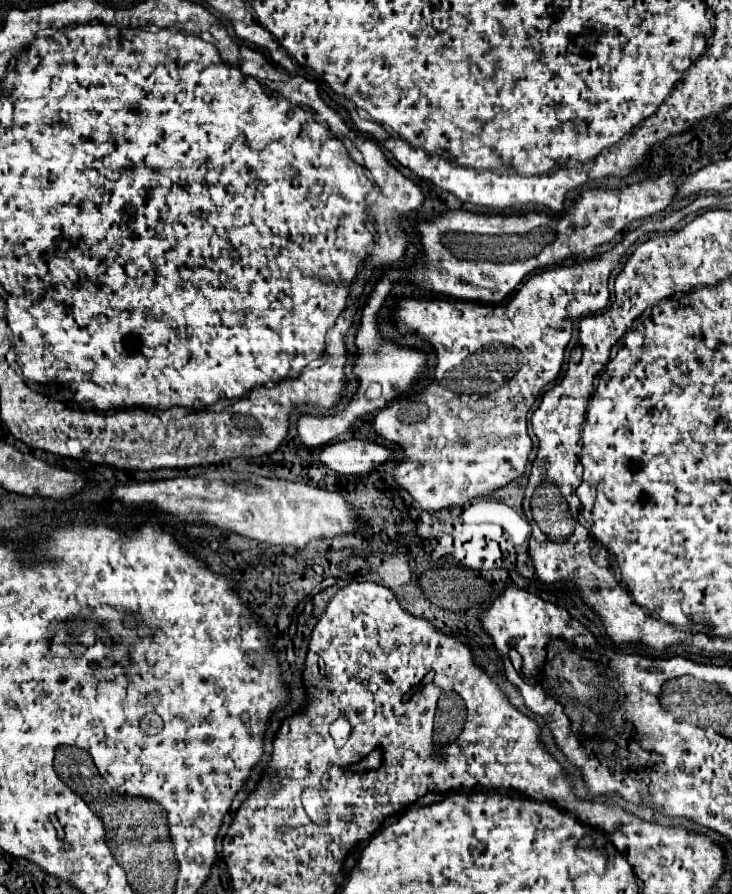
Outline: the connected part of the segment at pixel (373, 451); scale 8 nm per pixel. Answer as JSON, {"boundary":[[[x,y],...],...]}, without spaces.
{"boundary":[[[362,439],[334,441],[322,447],[320,463],[340,475],[356,475],[376,469],[392,455],[390,449]]]}

